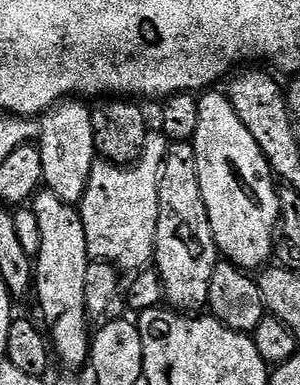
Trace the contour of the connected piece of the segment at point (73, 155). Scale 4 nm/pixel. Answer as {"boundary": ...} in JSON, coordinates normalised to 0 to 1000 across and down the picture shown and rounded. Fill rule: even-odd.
{"boundary":[[[217,262],[187,270],[143,301],[127,343],[127,379],[140,408],[143,483],[177,496],[207,522],[243,532],[280,514],[300,470],[307,431],[327,405],[313,377],[307,278],[280,262]]]}

